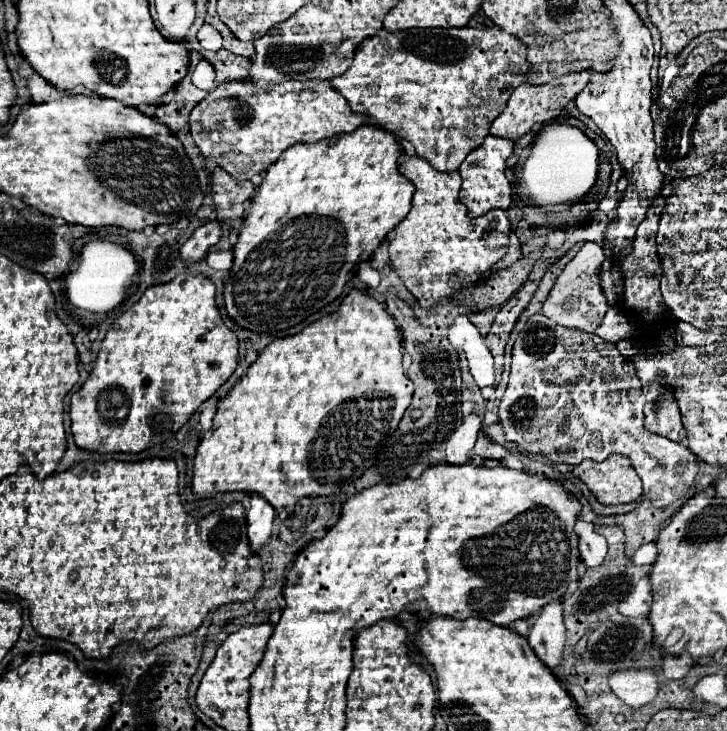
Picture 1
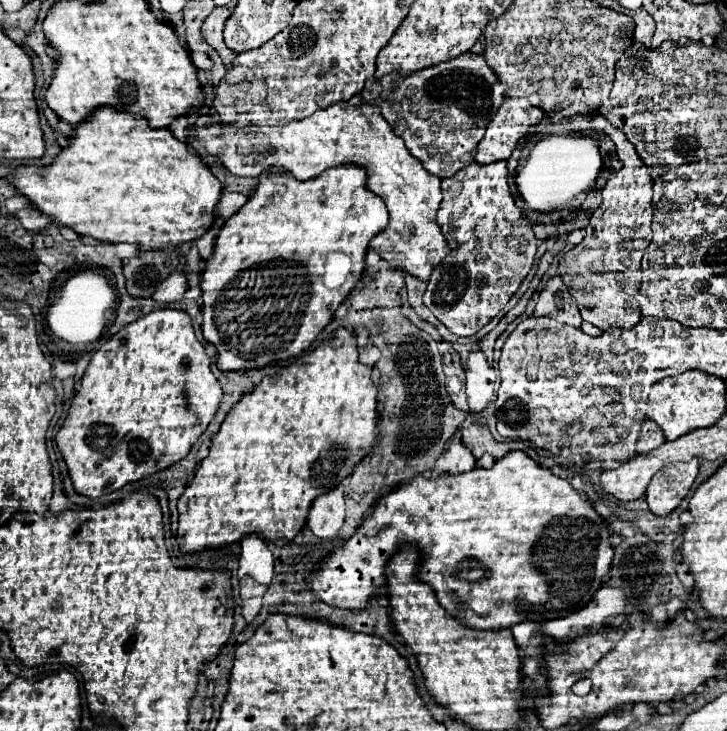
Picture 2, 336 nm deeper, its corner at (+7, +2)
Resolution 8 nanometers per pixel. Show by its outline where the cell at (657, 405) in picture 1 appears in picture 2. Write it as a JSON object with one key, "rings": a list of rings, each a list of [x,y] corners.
{"rings":[[[645,420],[643,426],[641,426],[639,440],[637,440],[637,454],[651,452],[653,448],[661,446],[663,442],[665,442],[665,436],[663,436],[661,428],[653,420]]]}

